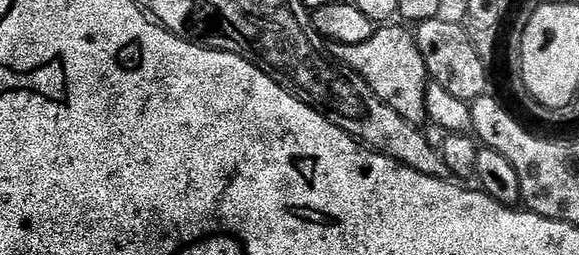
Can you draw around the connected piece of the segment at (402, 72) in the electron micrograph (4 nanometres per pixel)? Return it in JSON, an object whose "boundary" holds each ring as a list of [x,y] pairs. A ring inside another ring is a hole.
{"boundary":[[[381,26],[367,42],[355,46],[333,44],[331,55],[339,64],[355,70],[371,86],[371,90],[391,110],[412,122],[425,120],[425,86],[430,83],[423,54],[419,54],[416,35],[408,27]]]}

